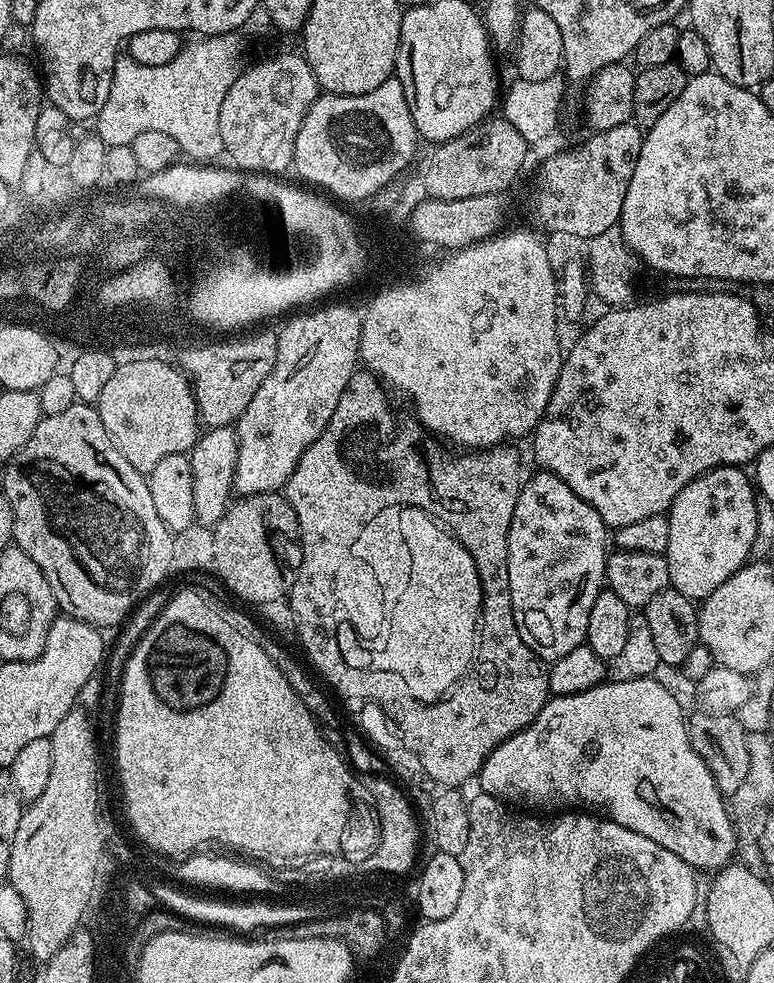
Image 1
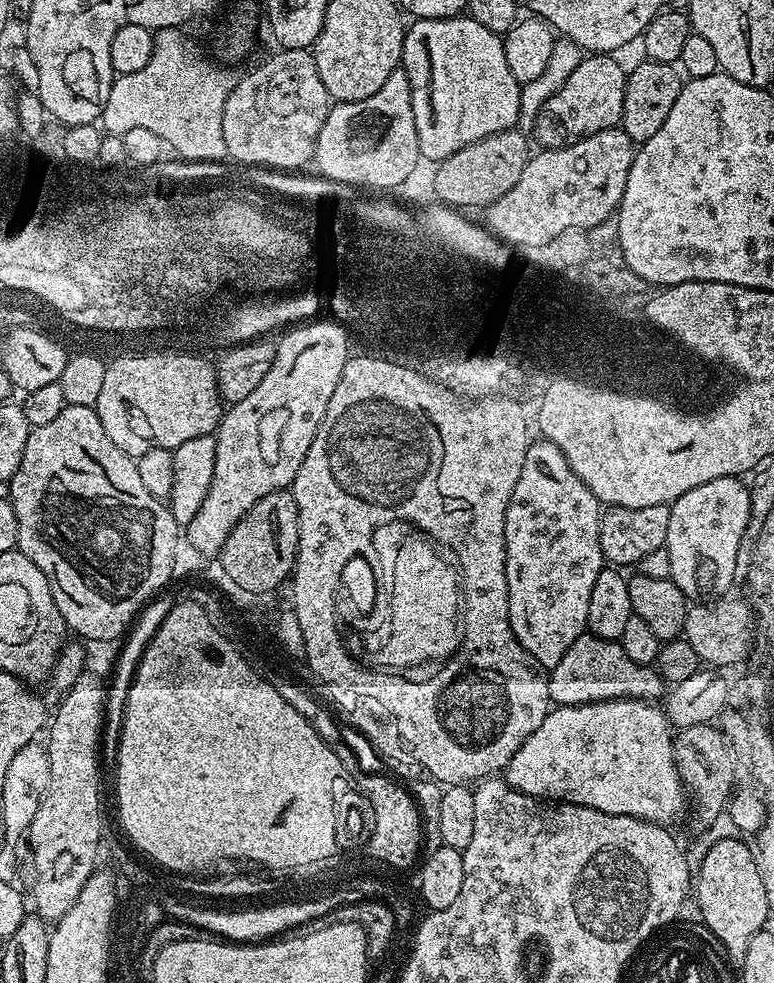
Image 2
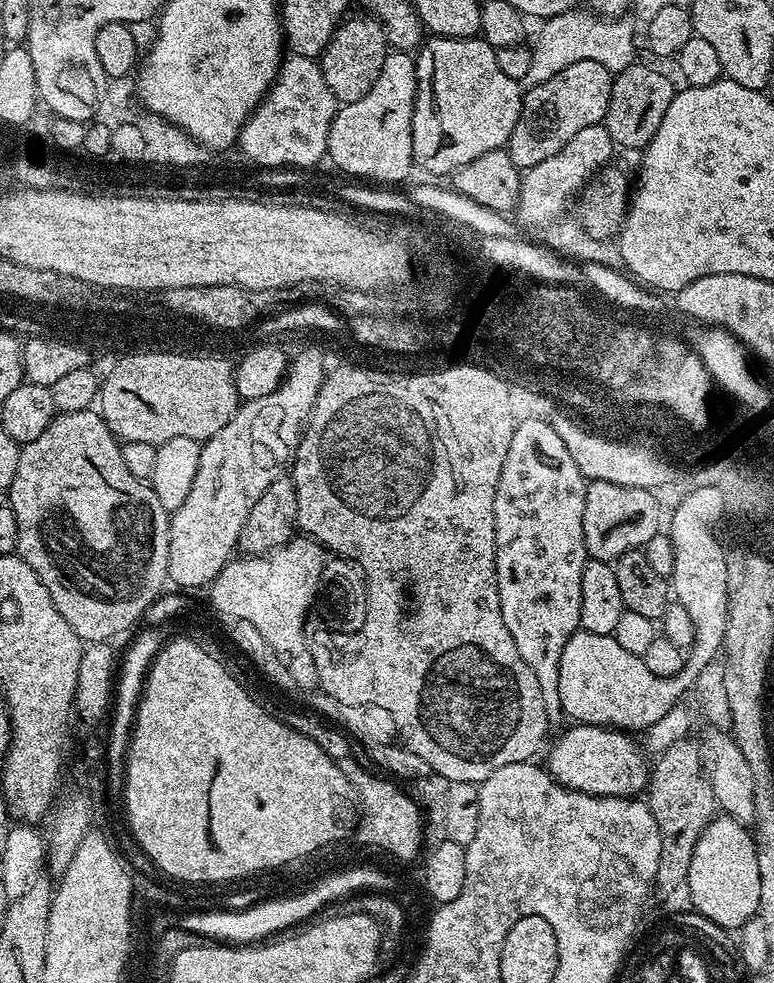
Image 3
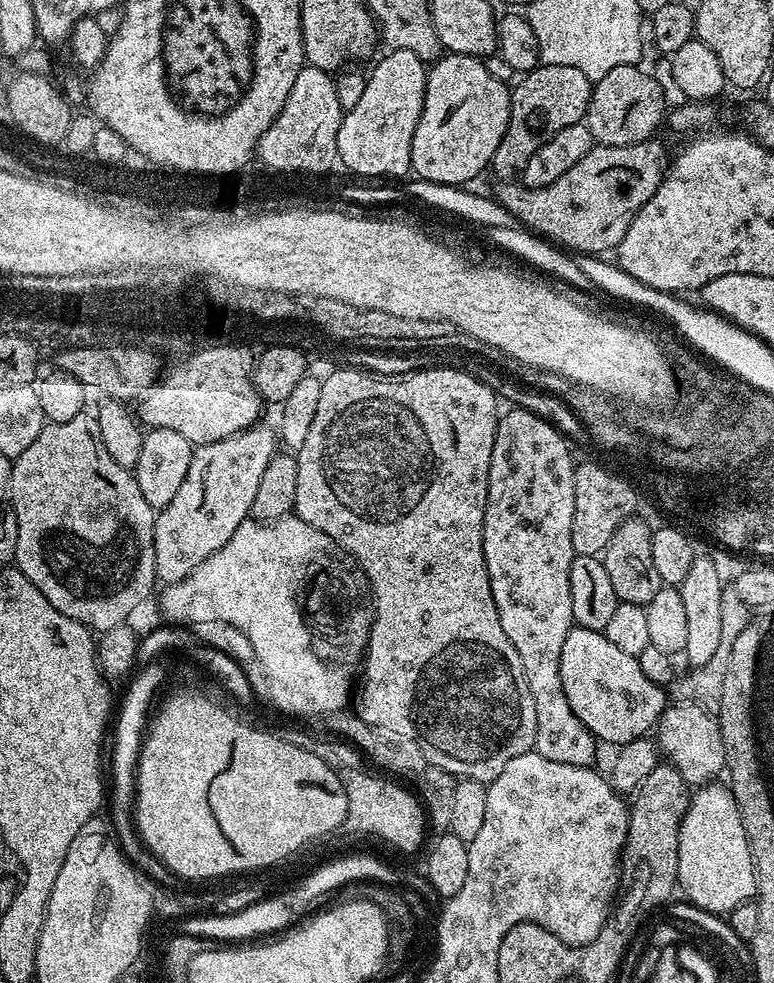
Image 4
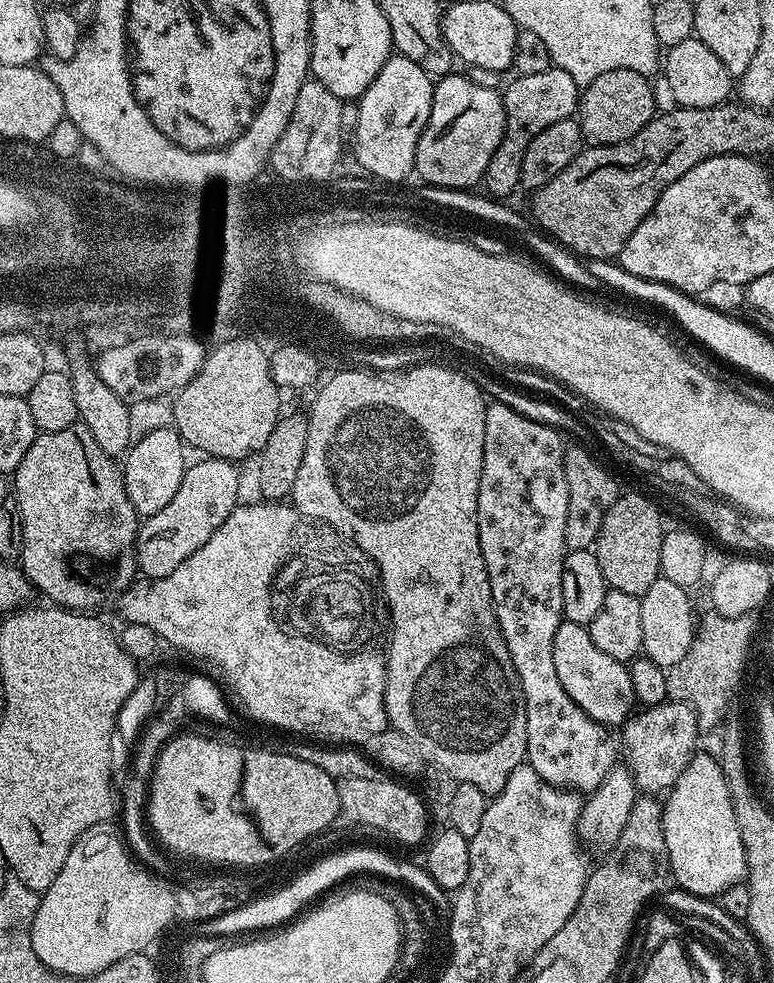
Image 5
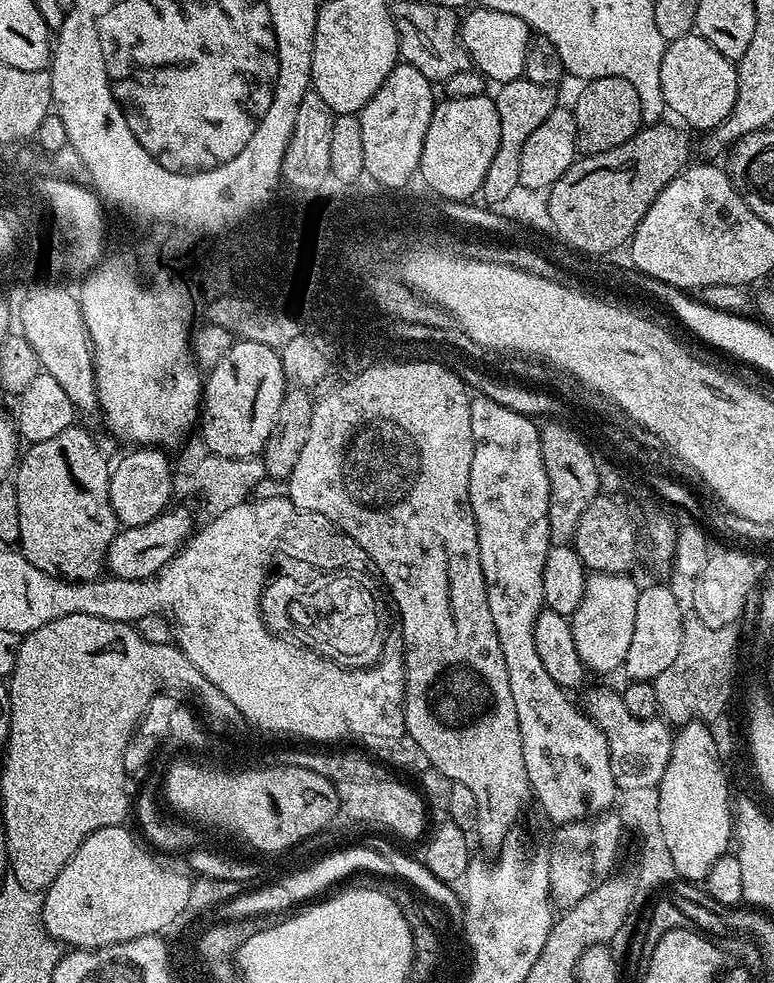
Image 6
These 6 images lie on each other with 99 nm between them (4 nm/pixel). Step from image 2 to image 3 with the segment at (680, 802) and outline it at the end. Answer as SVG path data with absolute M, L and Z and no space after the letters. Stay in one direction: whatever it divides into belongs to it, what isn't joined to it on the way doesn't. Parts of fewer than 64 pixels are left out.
M573 723L547 749L548 772L564 785L591 796L631 796L643 793L648 786L649 761L644 761L646 752L631 735L614 728L599 728L593 724Z

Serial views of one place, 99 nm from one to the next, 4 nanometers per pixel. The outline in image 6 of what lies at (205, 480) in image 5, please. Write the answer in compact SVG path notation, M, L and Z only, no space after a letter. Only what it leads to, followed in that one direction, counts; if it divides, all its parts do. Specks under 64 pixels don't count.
M173 507L161 512L158 518L133 528L121 527L108 547L106 568L118 580L149 580L165 568L180 553L193 535L192 516L184 508Z

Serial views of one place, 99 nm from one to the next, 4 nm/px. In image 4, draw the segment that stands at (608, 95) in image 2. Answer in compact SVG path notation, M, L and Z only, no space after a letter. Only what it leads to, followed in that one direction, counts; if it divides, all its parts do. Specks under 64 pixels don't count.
M541 64L533 72L521 75L511 89L510 122L506 134L502 134L502 142L498 142L490 165L490 172L497 176L495 179L519 181L526 170L526 162L534 158L534 150L546 146L558 130L581 123L588 115L592 85L593 81L588 80L582 70L574 70L574 66Z

